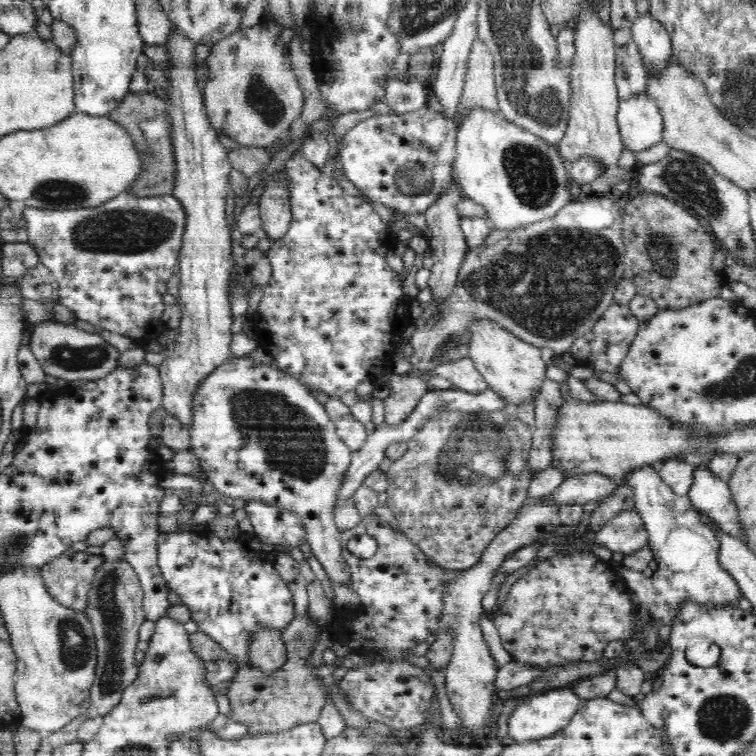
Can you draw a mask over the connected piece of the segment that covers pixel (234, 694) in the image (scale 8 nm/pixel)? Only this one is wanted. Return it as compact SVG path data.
M294 618L282 629L281 638L287 648L287 661L273 673L260 671L252 665L242 665L236 671L235 680L228 691L230 720L248 727L248 734L276 733L299 724L317 722L326 704L326 690L322 678L315 676L313 666L306 665L306 657L318 642L318 628L310 618Z

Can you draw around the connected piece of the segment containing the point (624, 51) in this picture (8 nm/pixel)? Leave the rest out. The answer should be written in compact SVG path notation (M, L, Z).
M634 41L615 48L615 85L619 99L646 92L648 72L642 57Z

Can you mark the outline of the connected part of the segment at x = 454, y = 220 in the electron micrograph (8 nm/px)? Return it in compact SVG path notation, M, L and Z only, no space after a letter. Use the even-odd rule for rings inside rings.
M456 182L452 183L447 191L439 196L436 203L432 203L427 208L425 218L430 234L428 254L432 255L433 265L431 267L431 275L428 286L431 288L431 294L435 296L436 302L439 304L434 311L437 313L441 309L441 304L449 297L458 276L462 259L467 253L466 237L460 228L461 218L458 215L458 202L462 198L461 189Z

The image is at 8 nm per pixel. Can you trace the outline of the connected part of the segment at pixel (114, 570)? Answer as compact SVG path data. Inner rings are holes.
M124 559L105 560L104 564L96 570L94 580L90 584L90 592L88 592L88 604L86 604L85 616L90 620L94 629L96 639L97 664L95 670L95 678L89 690L92 711L96 715L108 714L114 706L120 702L125 688L128 688L136 677L139 670L134 663L134 653L136 652L136 644L138 644L138 630L142 623L146 620L143 606L143 588L134 570L134 567Z

